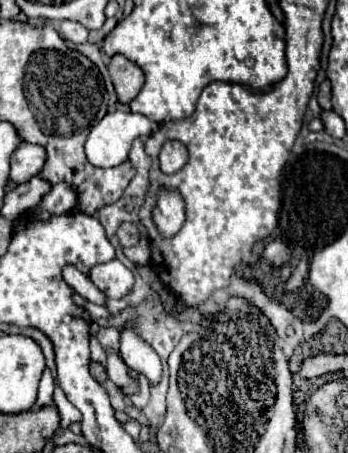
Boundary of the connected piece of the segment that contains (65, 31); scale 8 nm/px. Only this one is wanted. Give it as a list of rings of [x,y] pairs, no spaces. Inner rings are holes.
[[[61,21],[59,23],[59,33],[63,35],[63,39],[67,39],[71,43],[87,43],[87,29],[81,23]]]

